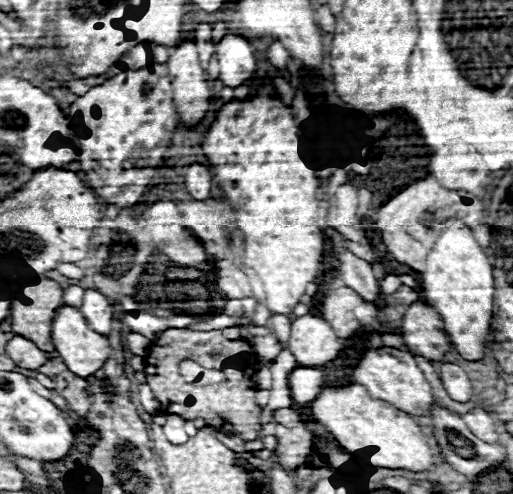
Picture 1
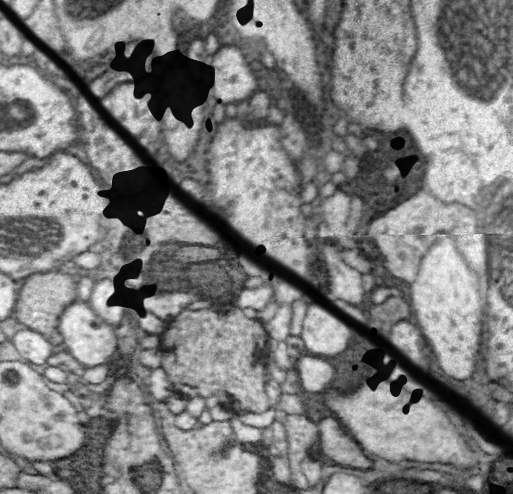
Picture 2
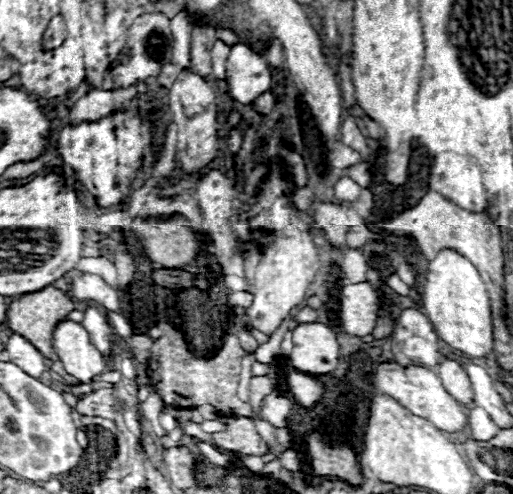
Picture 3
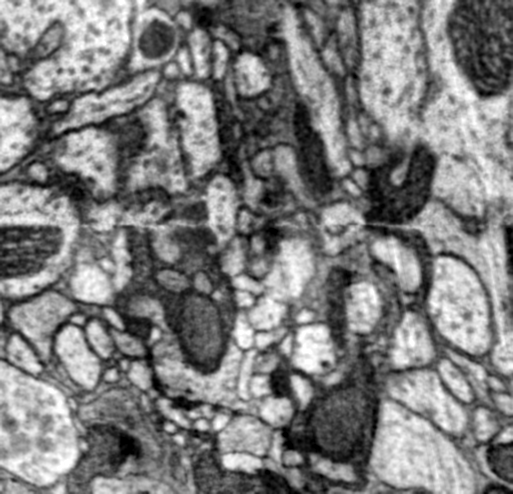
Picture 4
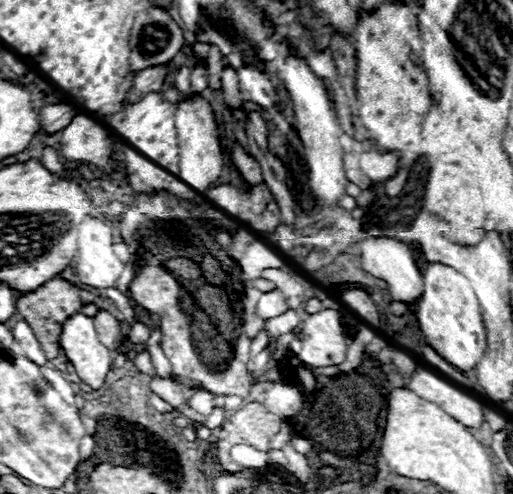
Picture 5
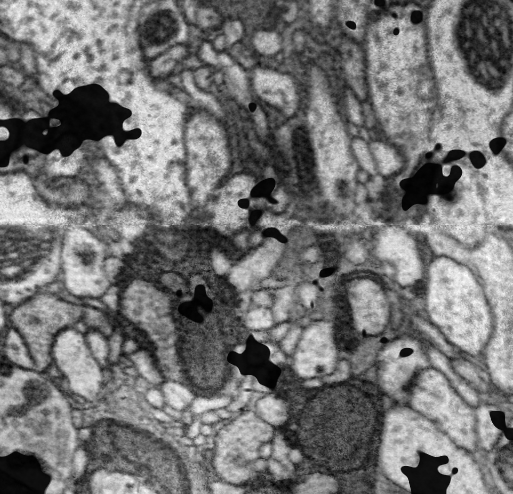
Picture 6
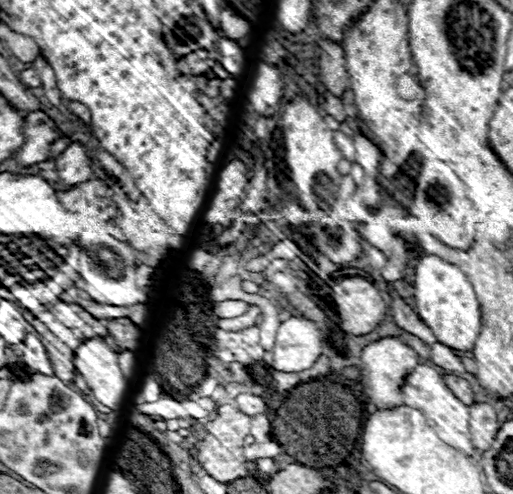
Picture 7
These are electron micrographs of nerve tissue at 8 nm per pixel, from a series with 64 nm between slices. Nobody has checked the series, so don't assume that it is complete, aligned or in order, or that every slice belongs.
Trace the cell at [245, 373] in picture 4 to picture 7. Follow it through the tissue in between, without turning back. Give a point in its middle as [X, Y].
[234, 346]

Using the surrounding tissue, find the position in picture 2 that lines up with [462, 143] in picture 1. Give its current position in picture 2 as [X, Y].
[456, 150]

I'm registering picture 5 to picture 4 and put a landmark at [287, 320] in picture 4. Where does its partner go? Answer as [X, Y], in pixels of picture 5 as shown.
[296, 307]

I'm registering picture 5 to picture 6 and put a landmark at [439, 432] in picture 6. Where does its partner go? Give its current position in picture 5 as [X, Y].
[449, 418]

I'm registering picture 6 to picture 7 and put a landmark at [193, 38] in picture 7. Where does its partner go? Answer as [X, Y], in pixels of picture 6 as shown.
[169, 30]

